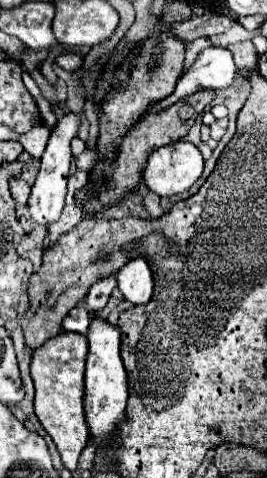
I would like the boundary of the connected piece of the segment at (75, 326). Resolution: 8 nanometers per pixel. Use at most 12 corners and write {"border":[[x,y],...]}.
{"border":[[81,305],[65,317],[63,329],[85,335],[91,313]]}

